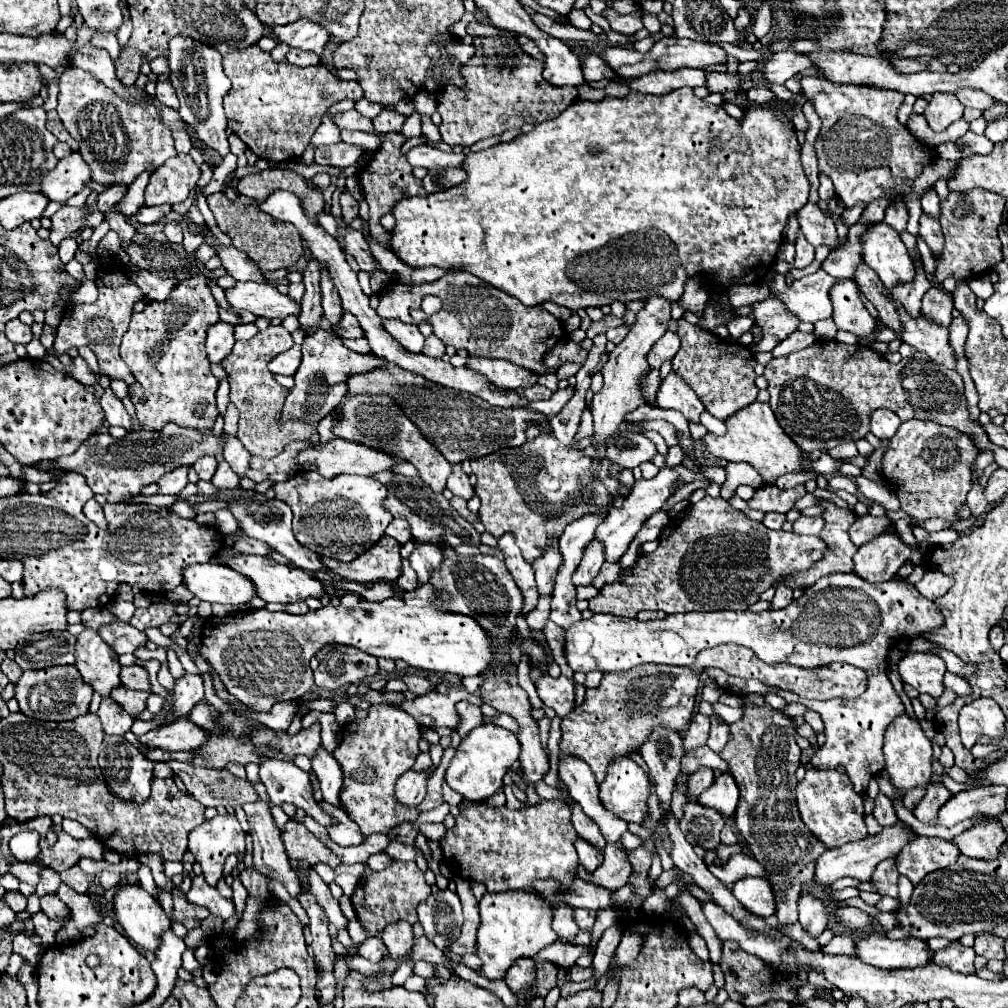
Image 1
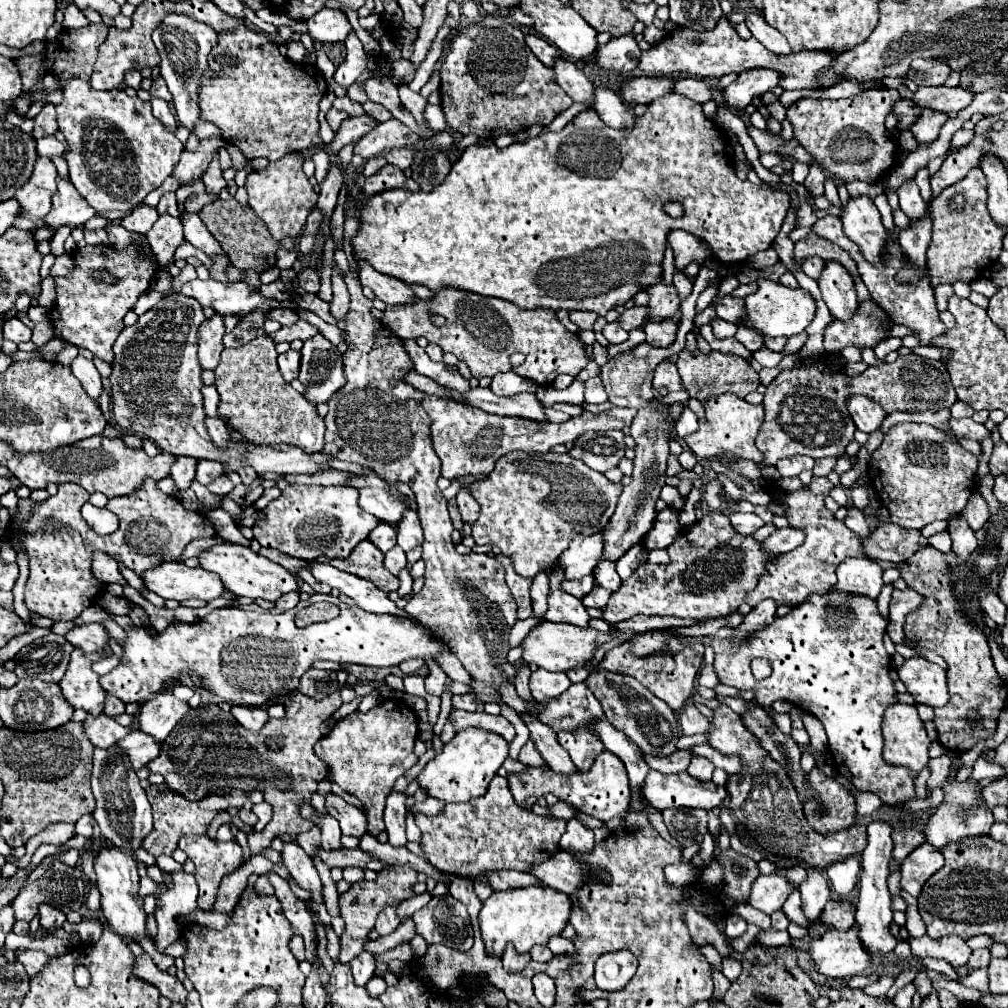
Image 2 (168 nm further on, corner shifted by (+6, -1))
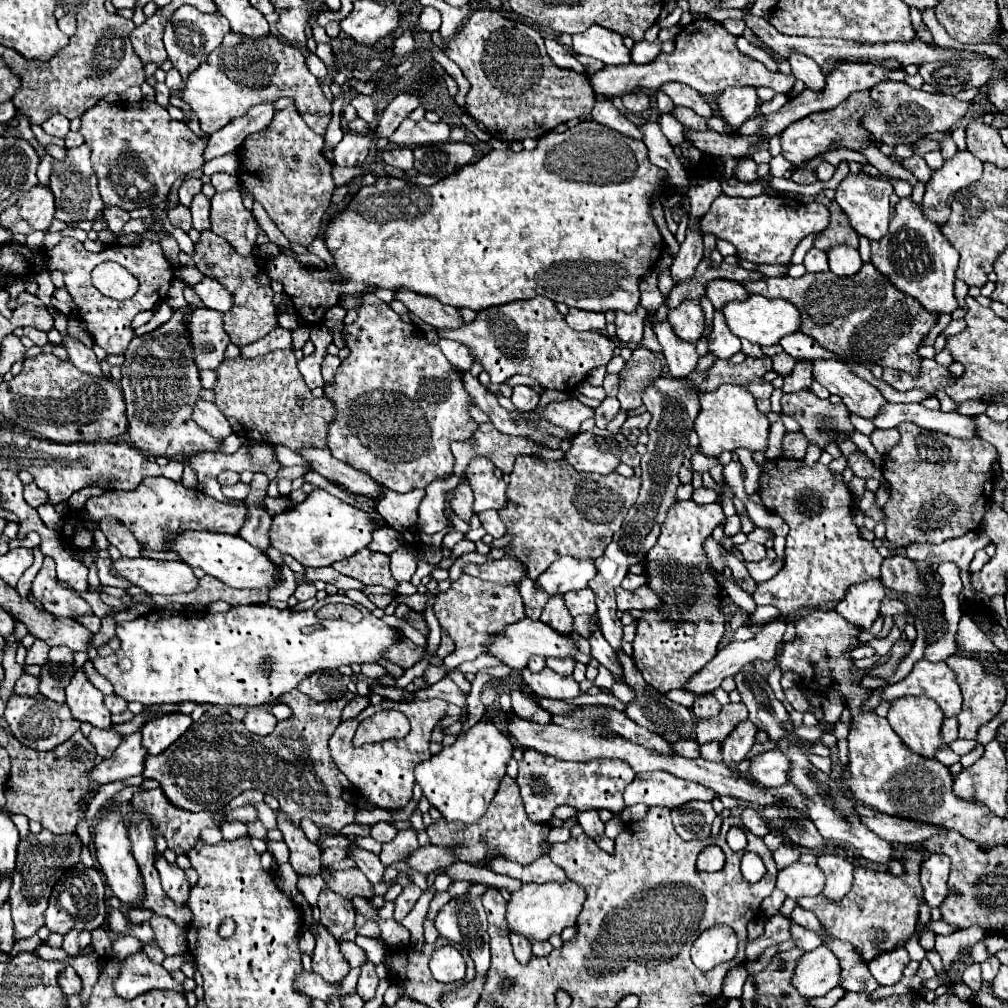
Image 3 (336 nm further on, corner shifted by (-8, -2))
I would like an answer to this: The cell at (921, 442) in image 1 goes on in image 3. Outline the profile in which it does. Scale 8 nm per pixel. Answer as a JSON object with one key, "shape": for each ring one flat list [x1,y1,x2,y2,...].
{"shape":[[912,422,898,426,898,432,900,442,884,456,882,464,882,474,890,490,890,498,882,508,886,538,896,546,906,546,910,542,940,544,976,530,994,490,992,462,996,458,996,448,982,438,960,440,912,426]]}

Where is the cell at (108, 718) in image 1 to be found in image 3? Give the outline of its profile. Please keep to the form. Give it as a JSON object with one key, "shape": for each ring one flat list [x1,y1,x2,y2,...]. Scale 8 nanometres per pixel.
{"shape":[[92,728,92,732,90,732,90,742,96,746,96,752,100,754,100,756,104,756,104,758,110,758,112,754,114,754,114,750,116,750,116,746,120,744,120,734,116,734,112,728,104,728,104,730,100,730,100,728]]}

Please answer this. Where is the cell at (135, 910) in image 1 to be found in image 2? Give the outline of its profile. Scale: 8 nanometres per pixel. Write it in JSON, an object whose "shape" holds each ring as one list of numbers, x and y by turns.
{"shape":[[100,845,94,859,94,871,98,875,98,891,102,893,102,913,114,933,120,937,146,937,146,913,142,909,142,897,138,895,138,871,136,859,116,847]]}

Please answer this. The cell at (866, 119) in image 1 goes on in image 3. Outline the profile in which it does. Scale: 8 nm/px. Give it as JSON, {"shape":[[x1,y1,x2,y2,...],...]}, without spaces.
{"shape":[[860,90,856,94,850,94,848,100,844,100,840,106,836,106,832,110,808,114,808,118,802,118,800,122,794,122,792,126,788,126,788,130,784,130,782,156,786,160,790,160,794,166,798,166,800,160,810,160,816,154,828,152,834,146,850,148,852,152,862,154,866,146,876,144,876,138,872,138,872,134,868,134,868,130,864,130,864,126,860,126,860,118,864,118,864,114,868,114,868,110,872,110,874,106,876,106,876,102,872,102,870,90]]}

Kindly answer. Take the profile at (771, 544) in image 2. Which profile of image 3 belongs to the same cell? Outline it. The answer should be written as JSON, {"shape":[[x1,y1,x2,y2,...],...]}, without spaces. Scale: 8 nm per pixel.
{"shape":[[764,558,764,560,760,560,760,562,748,562,746,568,748,568,748,574,750,574,756,582,764,582,764,580,772,578,772,576,780,570,782,562,784,562,784,560,780,560,780,558,776,558,776,560]]}

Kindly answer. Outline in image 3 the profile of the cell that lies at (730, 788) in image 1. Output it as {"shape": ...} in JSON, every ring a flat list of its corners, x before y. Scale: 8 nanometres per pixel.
{"shape":[[662,770,636,774,634,782,628,784,624,790,626,806,634,806,642,802,646,806,664,806,670,810,692,800,712,802,714,798,718,798,714,790,708,790,698,782,674,778,674,774]]}

